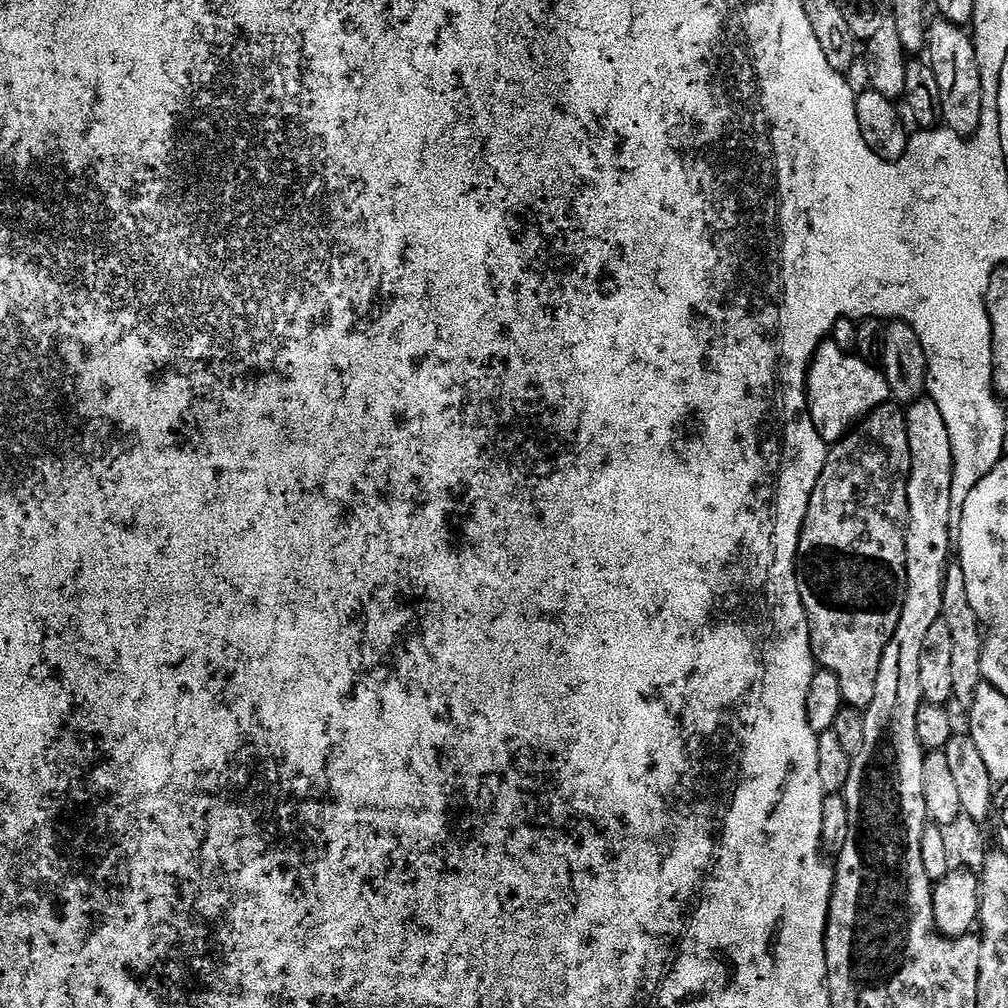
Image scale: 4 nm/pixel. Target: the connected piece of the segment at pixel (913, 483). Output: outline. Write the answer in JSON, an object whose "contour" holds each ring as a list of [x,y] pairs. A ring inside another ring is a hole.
{"contour":[[[917,402],[907,409],[906,415],[912,451],[912,473],[908,479],[907,587],[920,592],[930,587],[932,580],[939,581],[950,567],[948,551],[954,548],[952,479],[956,463],[952,457],[950,430],[935,404]],[[924,572],[928,572],[929,577],[924,576]]]}

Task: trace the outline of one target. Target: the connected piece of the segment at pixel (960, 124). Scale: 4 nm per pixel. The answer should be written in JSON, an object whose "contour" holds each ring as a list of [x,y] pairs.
{"contour":[[[936,18],[936,21],[931,21],[930,27],[928,28],[928,39],[926,41],[926,56],[932,65],[932,69],[934,70],[934,74],[938,78],[938,86],[942,86],[942,114],[944,115],[944,124],[948,127],[948,129],[952,132],[956,132],[958,135],[971,138],[976,135],[976,132],[979,131],[981,124],[983,122],[983,114],[984,114],[984,80],[980,76],[980,71],[978,70],[978,58],[976,57],[976,41],[973,39],[971,35],[968,36],[963,27],[958,24],[951,24],[949,20],[943,18]]]}

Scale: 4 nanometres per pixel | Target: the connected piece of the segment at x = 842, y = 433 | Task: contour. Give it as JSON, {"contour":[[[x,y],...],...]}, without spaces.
{"contour":[[[832,338],[825,340],[812,357],[806,385],[806,411],[811,414],[821,438],[830,446],[839,444],[854,426],[892,400],[892,391],[883,371],[859,354],[851,356],[843,352],[834,341]]]}

